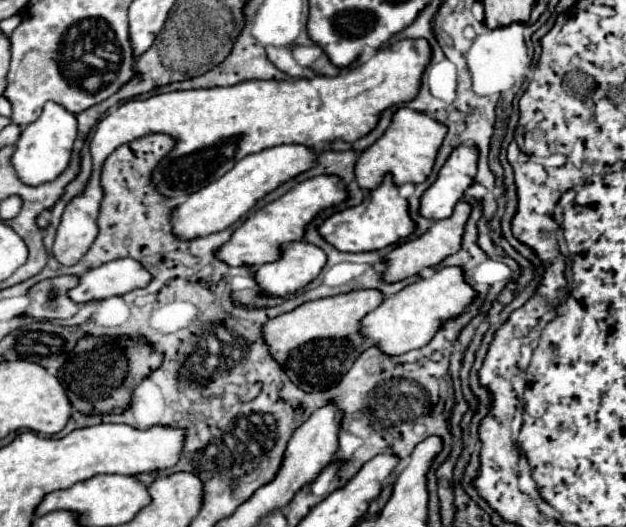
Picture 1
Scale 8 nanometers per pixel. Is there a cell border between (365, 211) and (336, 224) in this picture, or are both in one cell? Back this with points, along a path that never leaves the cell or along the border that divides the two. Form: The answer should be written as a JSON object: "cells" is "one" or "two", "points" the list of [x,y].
{"cells":"one","points":[[349,214]]}

